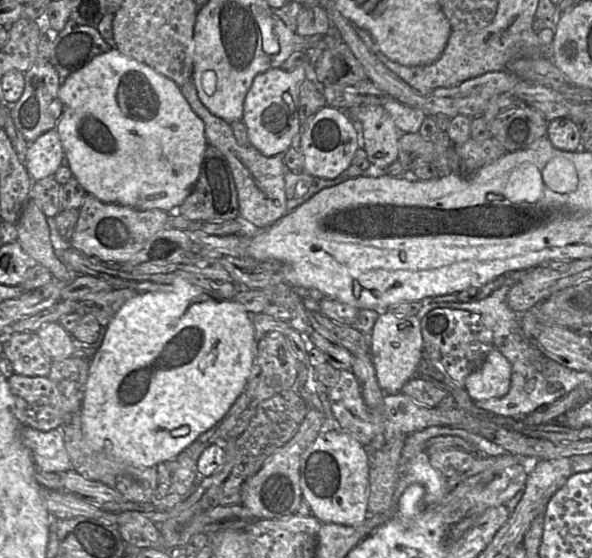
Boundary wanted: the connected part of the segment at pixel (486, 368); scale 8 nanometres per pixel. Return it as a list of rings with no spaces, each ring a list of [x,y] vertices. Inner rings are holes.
[[[494,347],[481,367],[466,378],[465,388],[474,401],[501,398],[511,388],[511,377],[511,364]]]

